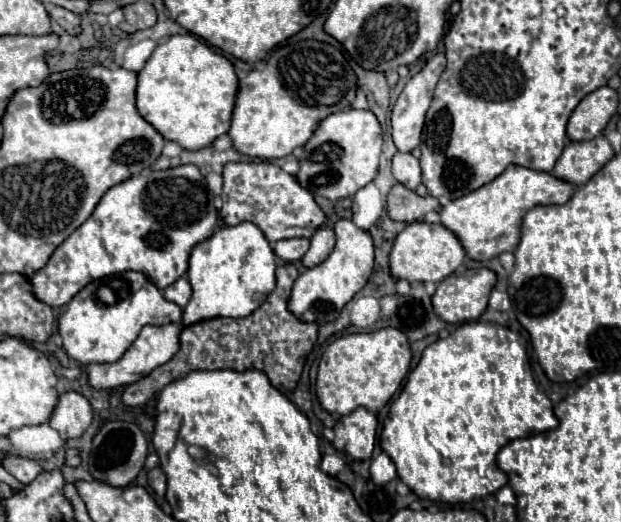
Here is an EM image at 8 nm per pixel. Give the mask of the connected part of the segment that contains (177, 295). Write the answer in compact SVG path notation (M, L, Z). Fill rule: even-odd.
M180 277L180 279L174 281L170 287L166 287L166 289L164 289L164 297L166 297L168 301L180 305L180 307L186 307L186 303L188 303L190 297L192 297L192 287L190 287L188 279L186 279L186 277Z

